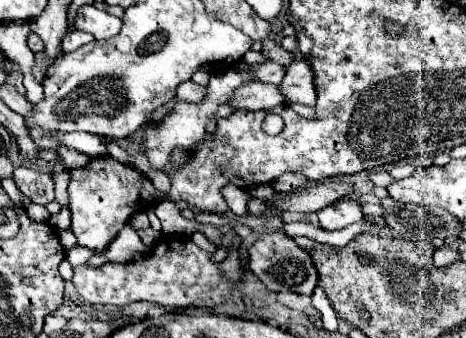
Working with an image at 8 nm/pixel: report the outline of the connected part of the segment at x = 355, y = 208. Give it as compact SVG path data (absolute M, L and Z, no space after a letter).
M340 199L340 201L320 209L318 221L320 221L320 227L326 231L344 229L356 221L362 221L362 211L360 211L360 205L356 201Z

